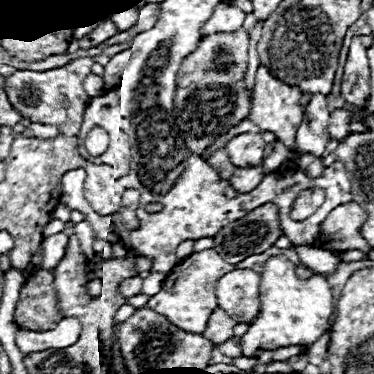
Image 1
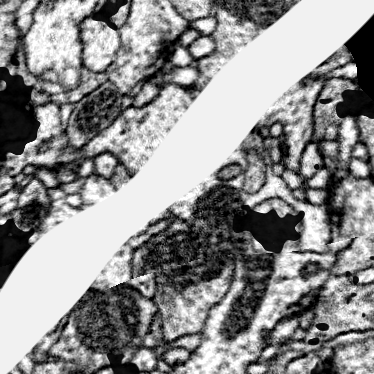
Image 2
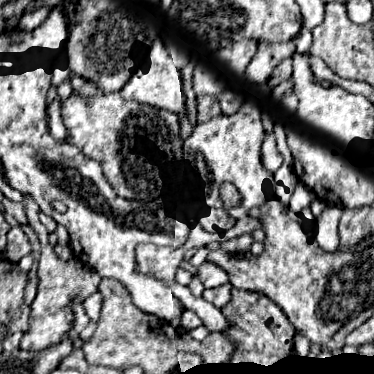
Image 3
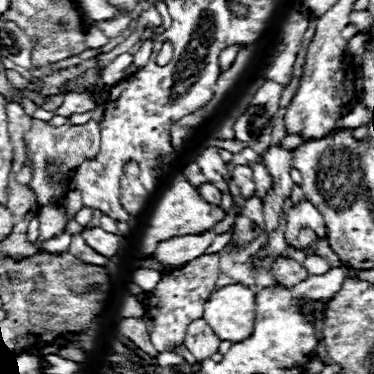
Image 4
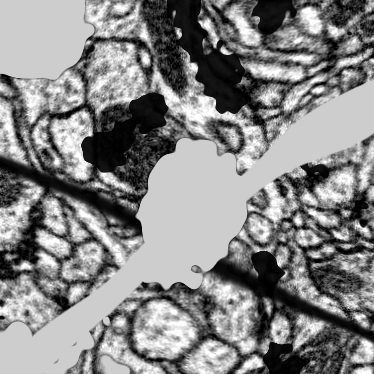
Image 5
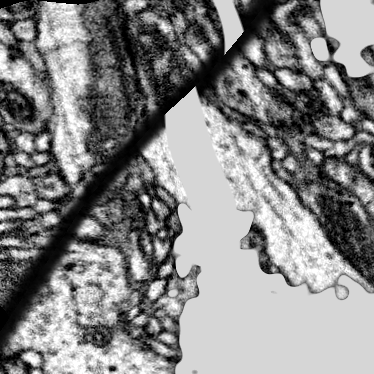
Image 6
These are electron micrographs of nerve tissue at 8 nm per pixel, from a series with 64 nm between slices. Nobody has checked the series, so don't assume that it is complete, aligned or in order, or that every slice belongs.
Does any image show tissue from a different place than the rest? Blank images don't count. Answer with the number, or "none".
6

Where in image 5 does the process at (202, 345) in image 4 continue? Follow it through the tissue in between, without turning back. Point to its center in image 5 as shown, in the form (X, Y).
(215, 360)

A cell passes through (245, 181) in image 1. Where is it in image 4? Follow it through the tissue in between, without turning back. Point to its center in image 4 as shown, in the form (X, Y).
(210, 193)

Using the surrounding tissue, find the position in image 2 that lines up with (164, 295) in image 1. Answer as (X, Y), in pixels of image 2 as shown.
(170, 37)

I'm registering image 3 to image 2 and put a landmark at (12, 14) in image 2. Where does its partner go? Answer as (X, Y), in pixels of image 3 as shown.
(370, 79)

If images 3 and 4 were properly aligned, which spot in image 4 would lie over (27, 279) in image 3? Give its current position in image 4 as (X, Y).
(74, 48)

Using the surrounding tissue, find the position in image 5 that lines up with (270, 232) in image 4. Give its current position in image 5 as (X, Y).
(99, 229)

